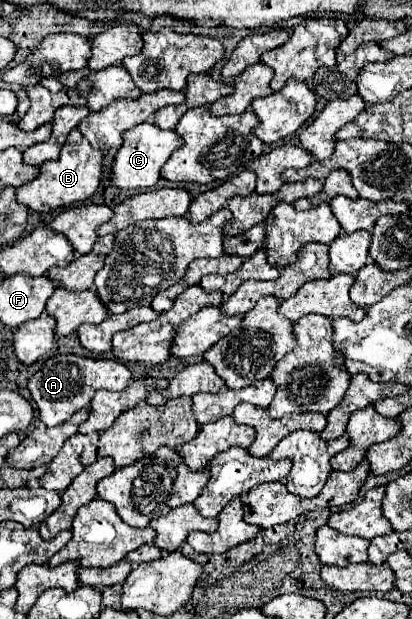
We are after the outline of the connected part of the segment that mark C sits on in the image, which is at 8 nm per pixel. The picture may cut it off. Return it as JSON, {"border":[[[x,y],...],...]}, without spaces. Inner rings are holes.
{"border":[[[143,122],[131,130],[123,132],[123,144],[117,150],[111,164],[111,186],[121,190],[137,190],[151,188],[159,180],[161,166],[169,160],[169,156],[181,148],[181,138],[173,130],[161,130],[153,122]]]}

